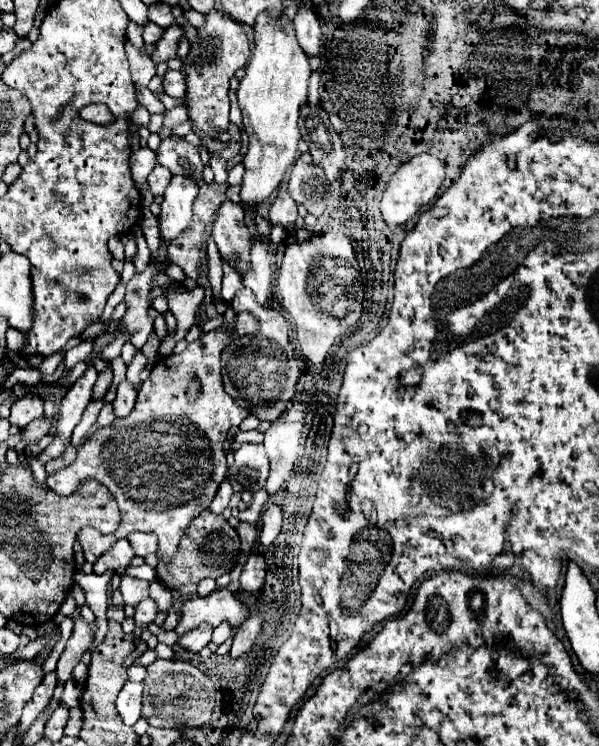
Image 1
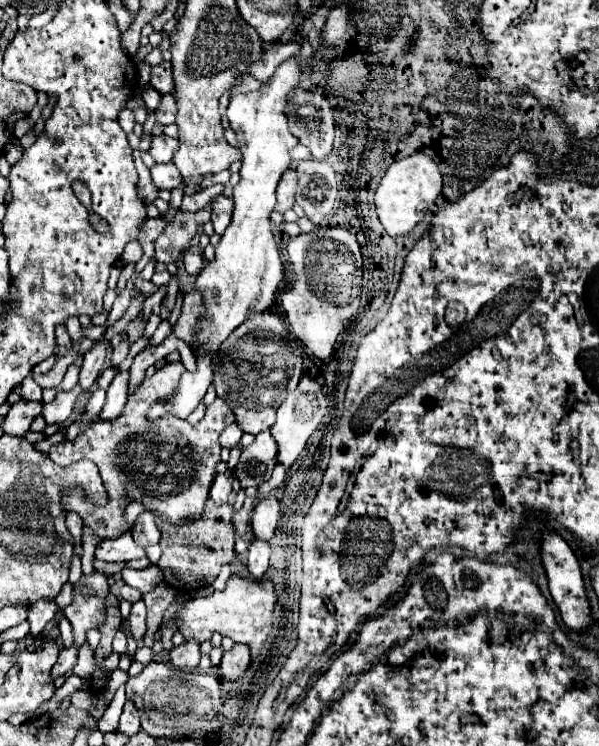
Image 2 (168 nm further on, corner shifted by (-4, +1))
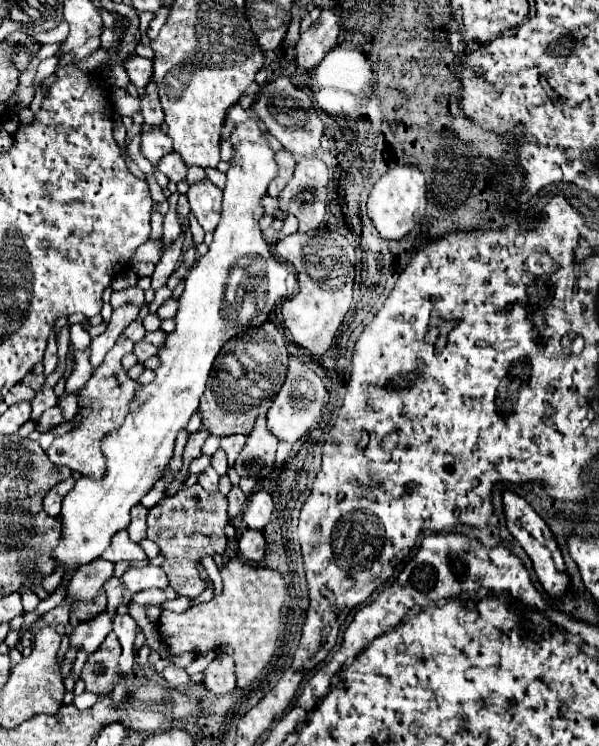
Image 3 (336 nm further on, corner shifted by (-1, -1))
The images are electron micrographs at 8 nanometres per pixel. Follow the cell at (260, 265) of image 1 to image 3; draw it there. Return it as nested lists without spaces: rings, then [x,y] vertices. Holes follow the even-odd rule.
[[[252,115],[248,121],[234,127],[230,141],[234,155],[232,167],[226,173],[228,181],[224,187],[222,217],[208,253],[198,259],[184,281],[186,287],[174,317],[176,329],[168,335],[166,345],[162,347],[162,365],[156,369],[156,379],[138,391],[122,427],[102,441],[102,451],[106,453],[106,477],[102,481],[92,477],[78,479],[74,489],[62,501],[62,537],[58,547],[52,549],[52,555],[58,563],[64,563],[66,569],[98,559],[110,545],[114,533],[126,529],[130,523],[130,509],[152,489],[162,477],[162,469],[172,459],[174,439],[198,409],[206,379],[222,345],[238,333],[268,321],[278,301],[288,295],[288,265],[276,261],[258,225],[264,215],[262,199],[268,183],[278,175],[266,129],[260,119]],[[244,259],[248,259],[248,301],[238,307],[236,301],[232,301],[232,305],[226,301],[226,287],[232,269]]]

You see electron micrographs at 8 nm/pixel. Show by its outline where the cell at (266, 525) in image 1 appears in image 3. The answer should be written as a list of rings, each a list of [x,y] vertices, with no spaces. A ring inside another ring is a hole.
[[[258,491],[248,499],[248,505],[242,513],[244,523],[248,525],[248,529],[256,529],[256,531],[264,531],[266,525],[270,523],[274,511],[274,503],[272,497],[266,491]]]

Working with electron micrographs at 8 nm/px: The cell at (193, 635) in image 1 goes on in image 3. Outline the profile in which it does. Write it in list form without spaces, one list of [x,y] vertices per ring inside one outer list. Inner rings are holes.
[[[168,665],[164,671],[162,671],[162,677],[170,683],[170,687],[184,687],[190,679],[188,679],[188,673],[184,667],[178,667],[178,665]]]

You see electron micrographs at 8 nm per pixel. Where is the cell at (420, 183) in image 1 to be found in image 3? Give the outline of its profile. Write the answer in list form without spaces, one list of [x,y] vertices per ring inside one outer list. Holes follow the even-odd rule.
[[[396,165],[384,173],[370,191],[368,217],[384,239],[402,239],[426,211],[426,179],[416,165]]]

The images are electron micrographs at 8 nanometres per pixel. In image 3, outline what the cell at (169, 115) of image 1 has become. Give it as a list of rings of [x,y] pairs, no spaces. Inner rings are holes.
[[[154,83],[146,87],[146,95],[142,97],[142,115],[144,115],[146,125],[160,127],[164,123],[164,111],[162,111],[158,89]]]

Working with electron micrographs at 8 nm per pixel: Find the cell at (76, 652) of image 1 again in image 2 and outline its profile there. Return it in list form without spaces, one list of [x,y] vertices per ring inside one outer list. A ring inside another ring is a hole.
[[[95,571],[93,575],[81,575],[73,585],[73,603],[63,609],[65,617],[73,625],[75,643],[83,645],[87,631],[99,627],[105,621],[105,597],[109,593],[107,575]]]

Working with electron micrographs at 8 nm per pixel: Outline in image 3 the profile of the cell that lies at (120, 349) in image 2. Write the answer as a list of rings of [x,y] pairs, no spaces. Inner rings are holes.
[[[134,321],[134,323],[124,331],[124,337],[128,337],[132,343],[142,341],[144,335],[146,335],[146,329],[144,329],[144,325],[142,325],[140,321]]]

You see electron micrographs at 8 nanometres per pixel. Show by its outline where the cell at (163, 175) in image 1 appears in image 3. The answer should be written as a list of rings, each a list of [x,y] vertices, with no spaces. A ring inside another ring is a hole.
[[[168,153],[166,157],[162,157],[158,163],[158,169],[174,183],[178,183],[186,177],[186,165],[182,159],[178,159],[178,153]]]

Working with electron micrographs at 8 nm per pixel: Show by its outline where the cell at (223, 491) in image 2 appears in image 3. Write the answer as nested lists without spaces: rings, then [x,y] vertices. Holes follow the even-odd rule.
[[[208,467],[204,473],[200,473],[200,485],[208,491],[208,493],[216,493],[218,491],[218,481],[220,481],[220,475],[212,469],[212,467]]]

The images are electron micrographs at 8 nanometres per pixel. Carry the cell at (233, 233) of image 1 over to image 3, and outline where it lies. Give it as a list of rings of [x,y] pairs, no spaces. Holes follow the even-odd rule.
[[[208,179],[192,185],[186,193],[190,209],[204,231],[214,231],[222,213],[222,191]]]

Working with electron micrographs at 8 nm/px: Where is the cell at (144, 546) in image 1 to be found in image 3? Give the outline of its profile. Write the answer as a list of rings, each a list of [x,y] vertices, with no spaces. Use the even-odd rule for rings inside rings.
[[[136,505],[130,513],[132,521],[128,525],[128,533],[134,543],[140,543],[146,537],[146,513],[148,513],[148,509],[142,505]]]

